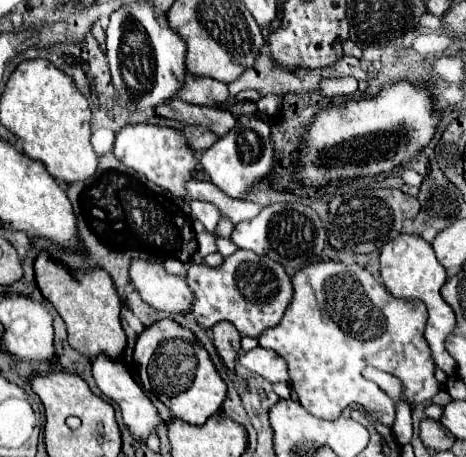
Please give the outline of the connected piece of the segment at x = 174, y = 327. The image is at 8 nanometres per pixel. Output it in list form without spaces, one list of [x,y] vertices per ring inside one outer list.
[[[161,320],[145,328],[137,338],[133,358],[147,376],[153,394],[171,410],[175,418],[189,424],[205,424],[207,418],[221,408],[227,390],[225,382],[195,334],[175,320]]]

